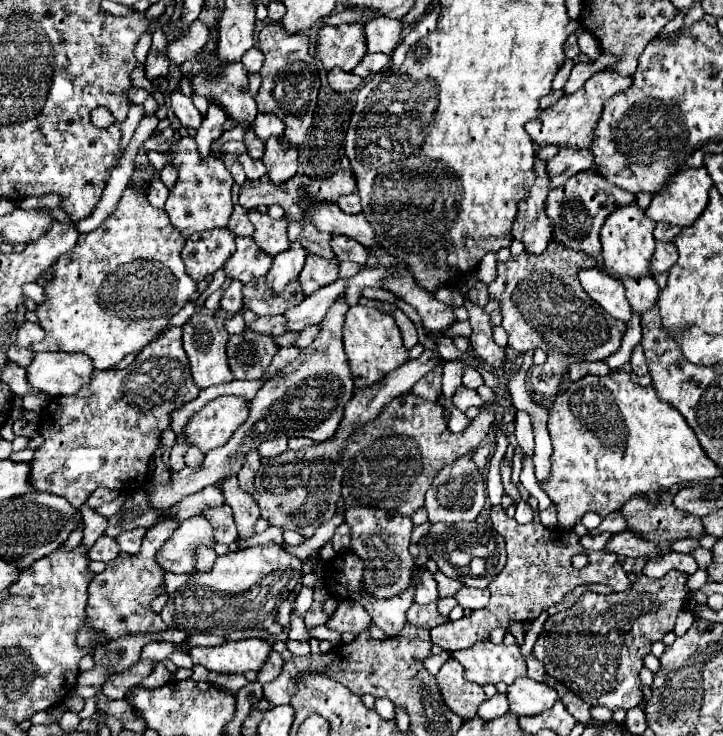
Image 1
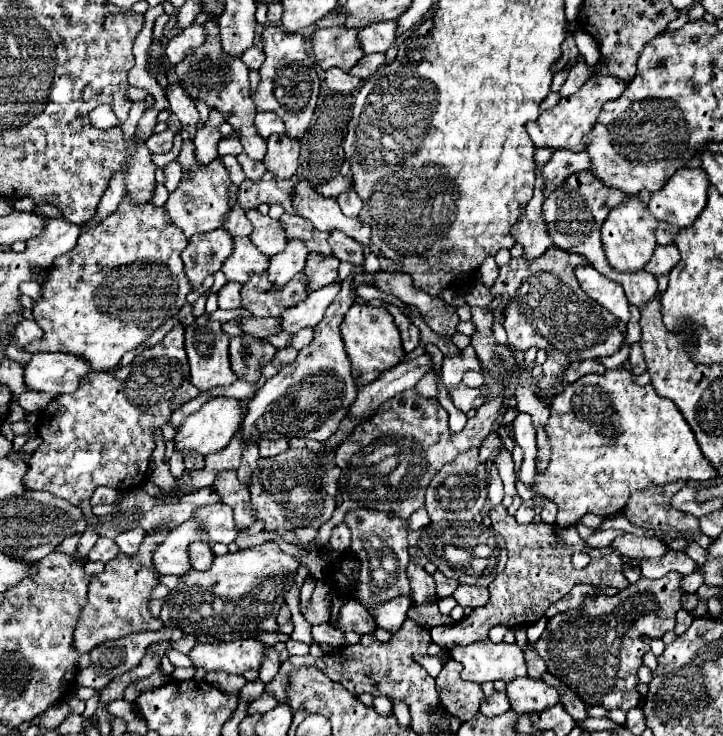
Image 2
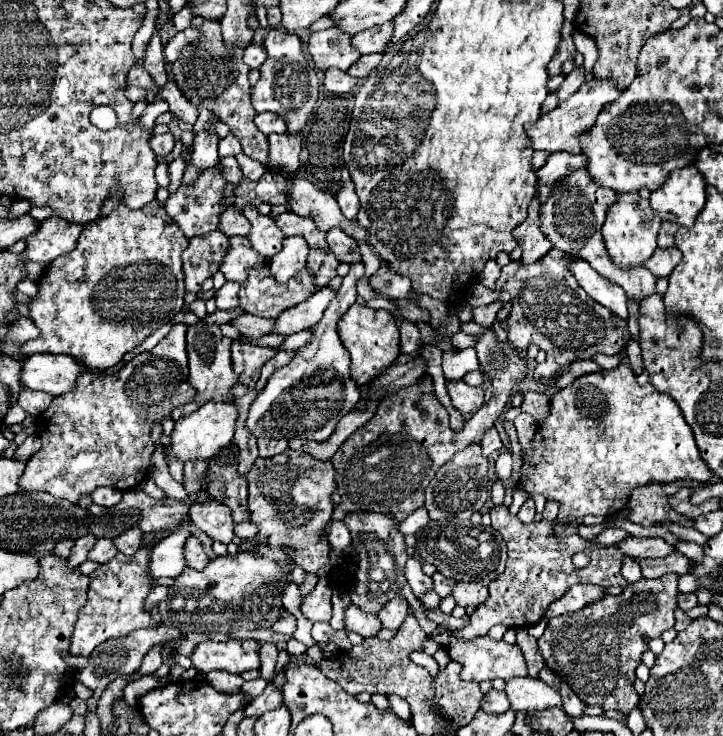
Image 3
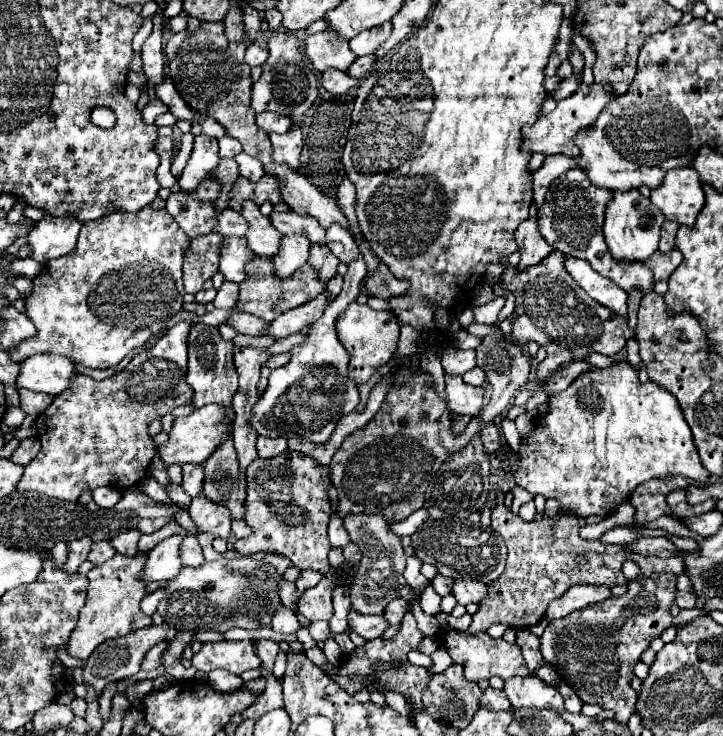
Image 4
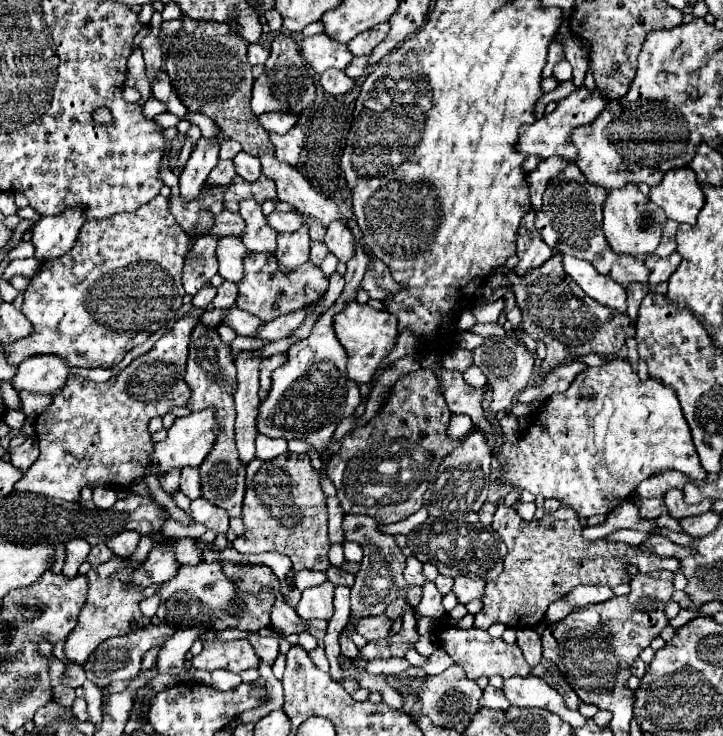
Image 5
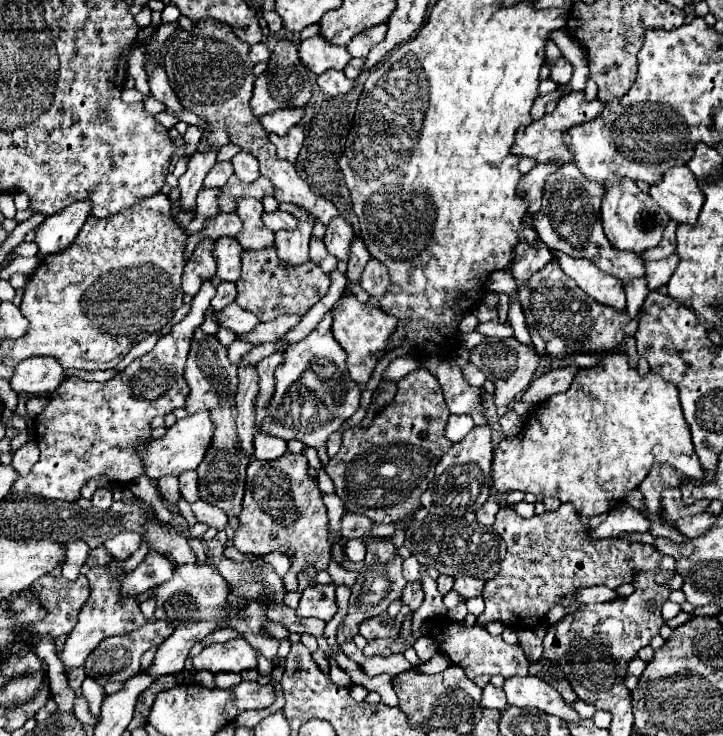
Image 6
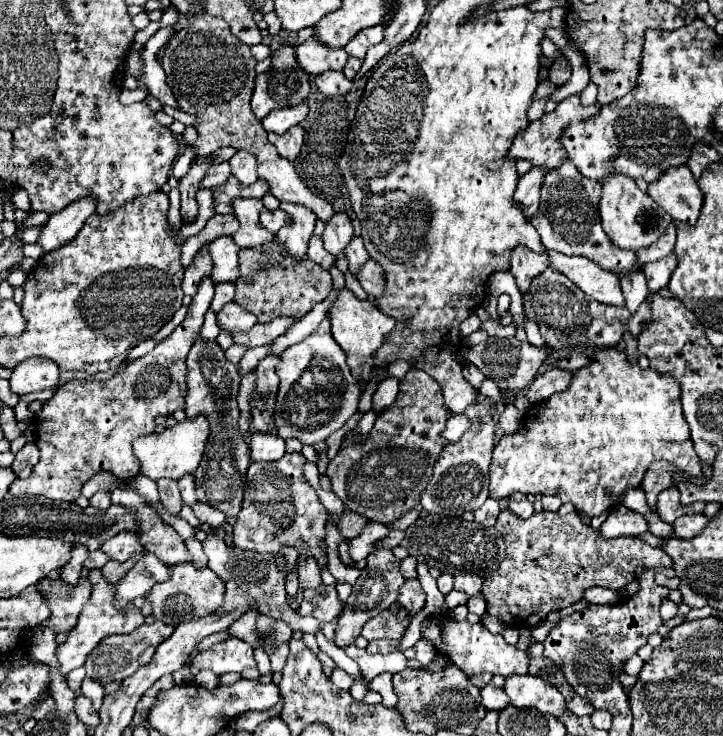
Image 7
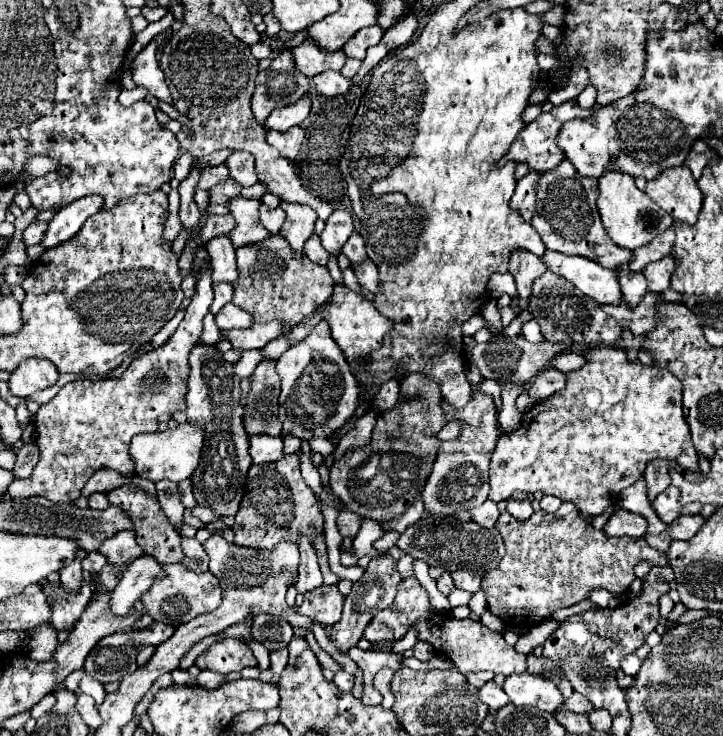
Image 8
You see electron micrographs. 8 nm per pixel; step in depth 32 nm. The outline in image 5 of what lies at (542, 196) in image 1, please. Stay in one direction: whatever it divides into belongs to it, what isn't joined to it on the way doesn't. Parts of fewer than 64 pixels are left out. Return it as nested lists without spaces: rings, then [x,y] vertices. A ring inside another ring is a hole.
[[[530,210],[528,216],[522,220],[520,230],[518,230],[518,250],[516,254],[520,256],[520,262],[516,264],[514,272],[516,274],[524,274],[532,268],[538,268],[540,264],[544,264],[544,260],[548,260],[552,256],[552,248],[548,248],[548,244],[544,244],[544,240],[540,238],[540,232],[534,226],[534,216],[536,212]]]

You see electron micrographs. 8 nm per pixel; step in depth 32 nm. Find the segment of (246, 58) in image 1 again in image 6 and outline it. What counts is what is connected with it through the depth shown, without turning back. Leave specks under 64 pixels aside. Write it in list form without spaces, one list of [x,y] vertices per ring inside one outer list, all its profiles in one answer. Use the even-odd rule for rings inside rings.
[[[254,44],[254,46],[250,46],[250,60],[252,60],[252,64],[266,62],[268,58],[270,58],[270,50],[268,50],[264,44]]]

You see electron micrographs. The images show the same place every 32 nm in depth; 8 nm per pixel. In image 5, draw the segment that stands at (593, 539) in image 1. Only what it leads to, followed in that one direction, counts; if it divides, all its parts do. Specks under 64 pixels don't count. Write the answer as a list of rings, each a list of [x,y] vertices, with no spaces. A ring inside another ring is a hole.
[[[616,530],[606,536],[606,540],[610,540],[610,542],[626,542],[626,544],[640,544],[646,538],[648,538],[648,534],[638,532],[638,530]]]

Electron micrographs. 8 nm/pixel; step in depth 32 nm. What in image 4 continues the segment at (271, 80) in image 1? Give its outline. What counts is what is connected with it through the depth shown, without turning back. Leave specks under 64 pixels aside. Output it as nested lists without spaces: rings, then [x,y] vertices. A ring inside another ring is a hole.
[[[270,32],[268,38],[268,60],[262,66],[262,76],[252,88],[252,108],[254,112],[278,112],[290,118],[292,128],[300,128],[304,124],[306,112],[314,106],[318,96],[318,78],[312,68],[312,62],[306,58],[298,38],[286,32]]]

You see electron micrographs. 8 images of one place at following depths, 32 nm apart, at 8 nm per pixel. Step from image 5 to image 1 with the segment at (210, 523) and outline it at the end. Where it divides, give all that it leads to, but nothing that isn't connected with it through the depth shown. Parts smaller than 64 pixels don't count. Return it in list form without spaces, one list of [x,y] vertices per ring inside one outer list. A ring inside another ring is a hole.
[[[228,504],[216,506],[216,508],[208,508],[202,512],[214,526],[214,538],[216,542],[222,544],[234,544],[238,538],[238,530],[234,524],[234,516],[232,516],[232,508],[228,508]]]

